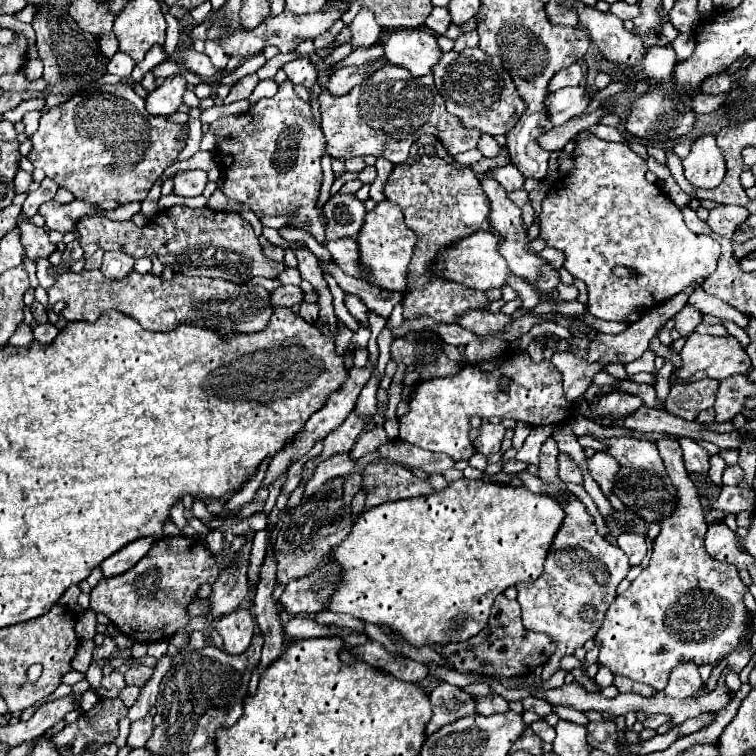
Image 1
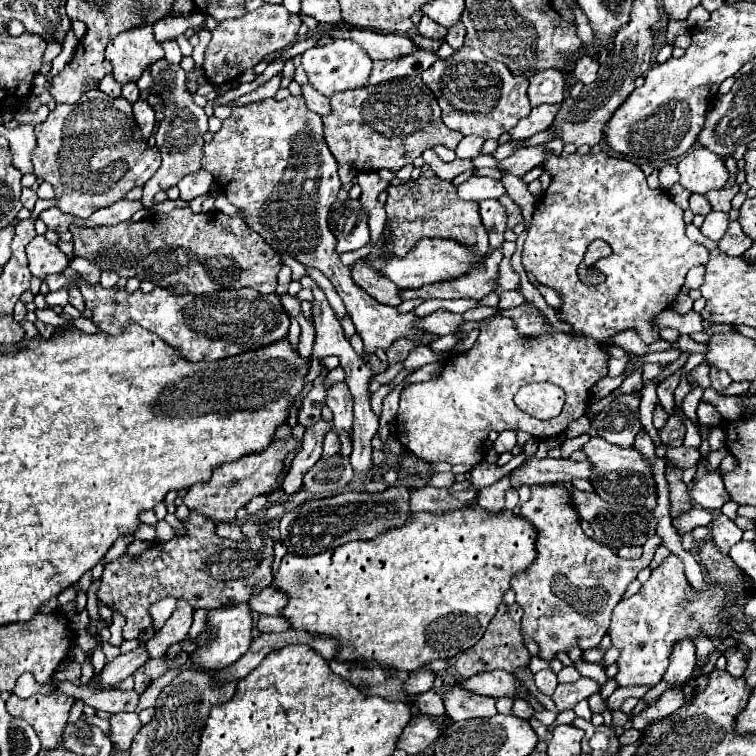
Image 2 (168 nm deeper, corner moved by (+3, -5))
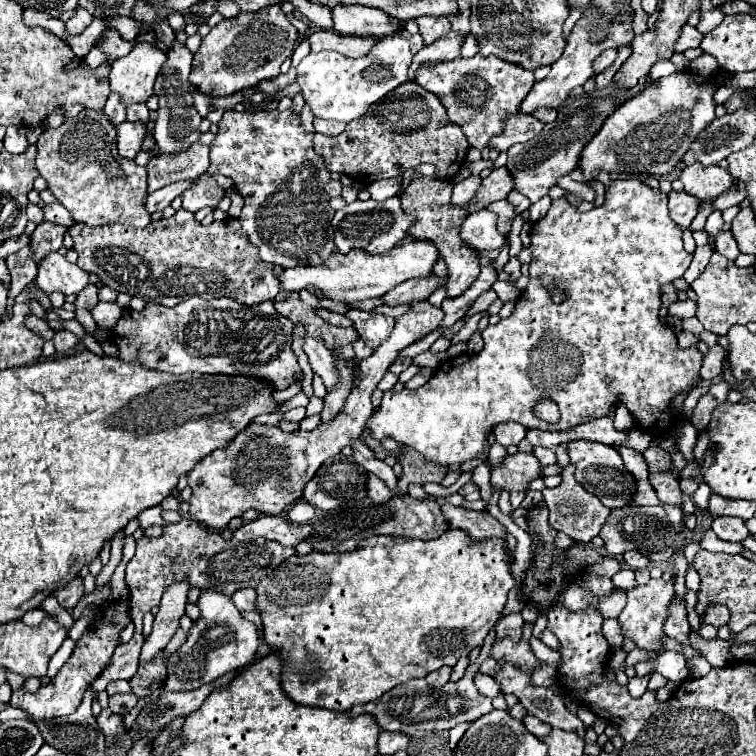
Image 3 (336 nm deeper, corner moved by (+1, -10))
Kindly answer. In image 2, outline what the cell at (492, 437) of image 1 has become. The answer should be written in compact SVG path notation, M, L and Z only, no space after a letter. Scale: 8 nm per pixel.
M512 430L500 432L500 434L498 434L498 438L496 438L496 440L494 440L494 444L492 444L492 448L496 450L496 454L510 452L514 446L516 446L516 432L512 432Z

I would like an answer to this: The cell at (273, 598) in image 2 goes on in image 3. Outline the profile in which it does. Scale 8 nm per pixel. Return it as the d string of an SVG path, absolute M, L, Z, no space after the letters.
M254 589L236 591L236 593L232 595L232 601L234 601L234 605L238 607L238 611L256 611L256 609L254 609L254 601L256 601L256 591L254 591Z

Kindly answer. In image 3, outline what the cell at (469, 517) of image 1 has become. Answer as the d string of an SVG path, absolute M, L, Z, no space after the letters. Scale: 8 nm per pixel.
M446 531L442 537L434 541L370 537L370 539L364 539L354 551L346 551L346 553L312 551L308 555L294 555L286 559L282 567L278 567L272 575L262 579L262 583L258 583L256 587L256 603L258 603L258 613L262 617L262 627L264 627L262 639L264 643L270 643L270 647L274 647L274 653L282 659L282 677L280 677L282 691L294 703L346 713L354 705L368 703L382 697L386 691L390 691L392 687L400 683L406 683L414 677L426 677L428 673L438 671L444 665L450 665L450 667L456 665L456 661L462 655L470 655L474 647L482 645L488 631L500 619L500 613L508 599L508 591L518 585L510 573L510 565L512 565L512 557L502 539L488 539L484 543L472 543L472 539L464 531Z

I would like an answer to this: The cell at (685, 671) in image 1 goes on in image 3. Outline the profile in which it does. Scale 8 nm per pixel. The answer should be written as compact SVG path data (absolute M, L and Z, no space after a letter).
M674 597L670 601L670 611L664 623L664 633L668 637L678 639L682 645L688 645L688 633L690 633L690 623L686 619L686 603L680 597Z

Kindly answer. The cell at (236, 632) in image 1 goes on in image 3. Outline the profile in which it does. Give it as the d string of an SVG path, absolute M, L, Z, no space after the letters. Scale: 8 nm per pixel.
M202 591L196 605L200 609L200 617L186 633L186 643L168 659L168 679L164 683L166 691L198 689L222 677L224 673L242 669L254 661L260 643L256 625L242 619L230 597L218 595L218 591Z

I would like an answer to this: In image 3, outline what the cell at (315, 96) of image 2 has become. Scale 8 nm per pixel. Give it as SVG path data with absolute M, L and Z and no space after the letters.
M316 119L316 121L314 121L316 133L330 135L330 137L340 135L340 133L344 131L344 127L346 127L346 123L338 123L338 121L324 121L324 119Z

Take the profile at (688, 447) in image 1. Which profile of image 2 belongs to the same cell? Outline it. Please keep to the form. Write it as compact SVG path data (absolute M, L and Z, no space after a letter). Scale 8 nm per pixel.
M702 458L700 462L696 462L696 472L694 472L694 480L692 480L692 498L698 506L706 508L706 510L720 510L722 504L730 498L728 490L724 488L722 476L718 470L708 470L706 460Z

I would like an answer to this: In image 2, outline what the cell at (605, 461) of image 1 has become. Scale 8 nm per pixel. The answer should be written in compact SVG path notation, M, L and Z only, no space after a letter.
M530 458L528 464L512 472L512 486L544 484L544 482L572 482L576 478L590 480L592 462L574 462L572 458Z

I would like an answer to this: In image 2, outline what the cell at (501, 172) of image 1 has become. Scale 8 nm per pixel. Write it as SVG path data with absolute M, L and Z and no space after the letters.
M468 178L464 184L458 186L458 196L462 200L474 200L474 202L482 202L486 198L500 198L506 194L506 188L502 184L502 180L496 178Z

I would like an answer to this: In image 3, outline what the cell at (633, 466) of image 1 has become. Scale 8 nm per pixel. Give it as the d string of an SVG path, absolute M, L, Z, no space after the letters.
M570 441L566 443L566 451L570 457L570 463L574 463L576 471L574 477L576 481L592 495L596 495L602 503L606 503L606 507L610 509L618 509L630 503L636 483L632 479L632 475L624 469L622 457L616 451L616 447L604 445L604 443L594 443L594 441Z

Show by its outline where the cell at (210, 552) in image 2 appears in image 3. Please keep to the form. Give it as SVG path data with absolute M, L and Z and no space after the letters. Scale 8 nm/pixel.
M182 519L176 525L166 525L162 527L162 535L156 539L150 537L140 537L136 541L136 555L126 567L126 585L130 589L130 615L136 625L134 637L128 643L120 643L114 651L110 667L90 685L92 691L100 693L108 687L110 681L118 679L130 679L136 669L138 669L138 655L144 645L142 637L142 617L148 613L152 607L160 603L162 593L166 591L168 585L180 579L188 579L192 587L208 589L208 571L210 571L210 589L224 593L224 595L234 595L238 589L244 587L256 587L258 581L272 569L276 569L282 561L286 561L290 555L296 555L294 547L284 547L278 541L270 539L252 539L252 541L236 541L236 539L222 539L218 531L210 531L204 525L196 521Z

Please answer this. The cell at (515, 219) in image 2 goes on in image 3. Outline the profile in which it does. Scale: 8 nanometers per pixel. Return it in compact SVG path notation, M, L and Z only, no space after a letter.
M496 201L496 203L490 203L488 209L498 215L498 227L496 227L496 229L498 229L502 235L508 235L510 225L512 225L512 219L516 217L514 207L512 207L508 201Z

